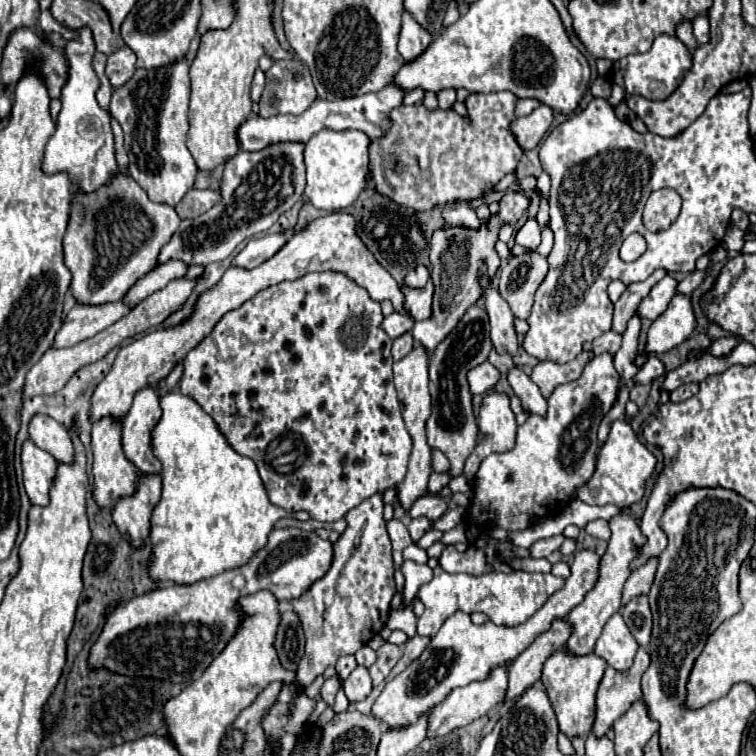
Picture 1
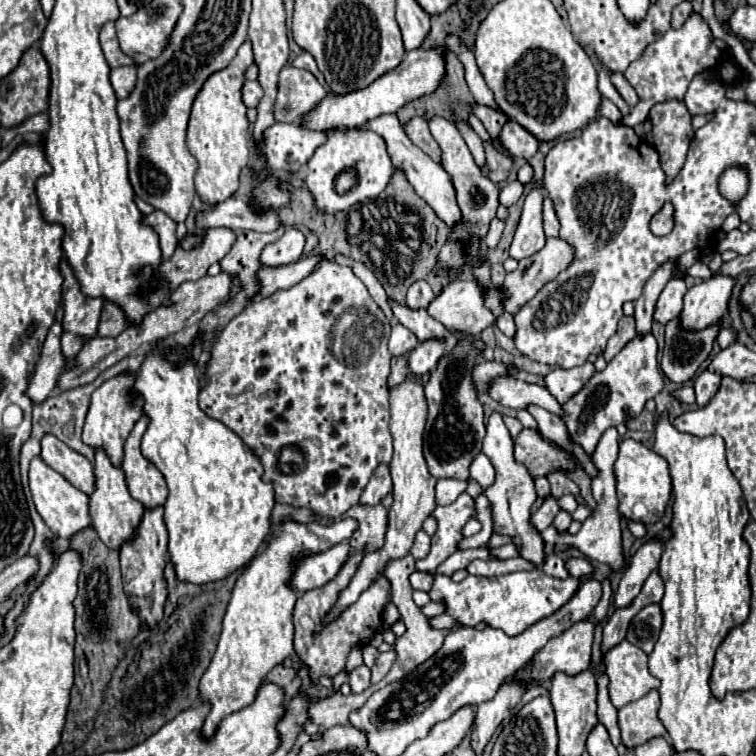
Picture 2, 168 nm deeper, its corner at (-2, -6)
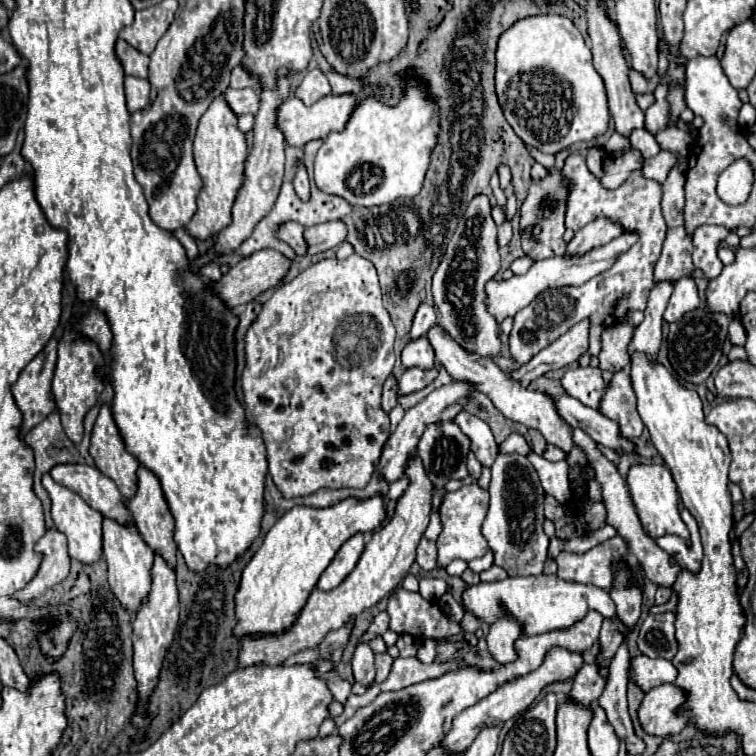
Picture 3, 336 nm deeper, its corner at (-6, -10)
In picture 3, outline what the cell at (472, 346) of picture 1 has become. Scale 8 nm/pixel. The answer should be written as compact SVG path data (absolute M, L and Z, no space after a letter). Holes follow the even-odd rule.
M455 419L435 423L427 427L419 441L419 455L427 477L435 487L445 487L451 479L465 479L467 455L471 451L471 439L463 435Z

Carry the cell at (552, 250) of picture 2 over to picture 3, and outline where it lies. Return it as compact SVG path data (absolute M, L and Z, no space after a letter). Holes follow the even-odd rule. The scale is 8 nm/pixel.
M595 219L575 233L575 237L567 243L565 255L587 255L587 251L603 247L603 243L611 243L611 239L617 239L619 235L621 229L611 219Z

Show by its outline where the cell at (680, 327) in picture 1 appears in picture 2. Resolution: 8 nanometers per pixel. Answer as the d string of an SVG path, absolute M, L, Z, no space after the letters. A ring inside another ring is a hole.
M713 273L709 279L691 287L685 295L685 307L679 315L683 327L697 331L719 321L727 311L735 283L737 277Z

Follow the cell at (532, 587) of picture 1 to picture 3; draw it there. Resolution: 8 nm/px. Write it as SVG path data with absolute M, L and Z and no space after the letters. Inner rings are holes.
M529 575L529 577L507 577L503 581L479 583L463 591L463 607L467 613L475 615L485 623L495 623L495 619L515 619L525 635L537 635L555 629L567 629L579 621L589 609L599 611L603 617L611 619L615 615L615 603L611 595L595 585L569 583L557 575Z

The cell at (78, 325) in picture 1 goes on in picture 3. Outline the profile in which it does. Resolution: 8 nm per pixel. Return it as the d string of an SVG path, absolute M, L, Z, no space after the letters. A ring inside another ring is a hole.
M51 339L45 349L23 369L19 381L13 385L13 397L23 413L21 435L41 423L55 411L55 399L51 395L51 379L57 361L57 339Z

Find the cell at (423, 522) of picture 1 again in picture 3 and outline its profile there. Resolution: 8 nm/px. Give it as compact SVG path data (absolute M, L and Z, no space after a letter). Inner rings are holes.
M421 539L419 547L417 547L417 563L423 571L431 571L437 567L437 547L435 541L429 539Z

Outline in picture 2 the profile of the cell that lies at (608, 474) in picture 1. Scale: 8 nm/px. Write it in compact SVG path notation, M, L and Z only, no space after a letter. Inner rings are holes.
M623 439L619 443L619 457L615 461L615 477L617 477L617 495L619 495L619 511L623 517L641 521L641 523L657 523L665 507L671 499L671 475L667 461L655 451L647 449L643 443L633 439Z

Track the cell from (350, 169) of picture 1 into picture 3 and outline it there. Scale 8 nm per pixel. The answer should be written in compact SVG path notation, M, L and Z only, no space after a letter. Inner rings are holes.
M411 81L405 97L397 107L387 107L381 99L369 97L357 105L343 133L331 133L315 157L315 185L319 191L343 197L353 207L371 207L391 203L399 197L415 197L421 191L423 177L429 165L429 153L435 145L435 135L439 131L439 117L435 103L427 91Z

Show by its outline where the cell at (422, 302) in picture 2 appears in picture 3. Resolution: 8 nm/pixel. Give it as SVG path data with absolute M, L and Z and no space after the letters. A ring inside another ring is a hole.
M421 303L419 309L417 309L417 313L415 313L415 319L413 319L411 339L425 335L425 333L435 325L435 323L437 323L435 307L433 307L433 305L427 305L427 303Z

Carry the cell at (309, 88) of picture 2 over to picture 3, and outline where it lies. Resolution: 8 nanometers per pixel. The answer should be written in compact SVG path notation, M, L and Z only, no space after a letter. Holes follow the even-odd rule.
M319 69L309 71L309 73L303 77L303 81L297 85L297 89L295 89L295 97L299 97L299 99L301 99L303 103L307 103L307 105L319 101L321 97L325 97L325 95L329 95L329 93L331 93L329 81L327 81L327 77L323 75L323 71L319 71Z

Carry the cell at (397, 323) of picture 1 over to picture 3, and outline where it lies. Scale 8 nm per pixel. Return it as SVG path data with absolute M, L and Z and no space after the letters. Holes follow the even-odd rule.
M425 337L409 339L401 351L401 363L403 363L403 367L431 369L435 365L435 357L433 357L433 349L431 349L429 341Z

